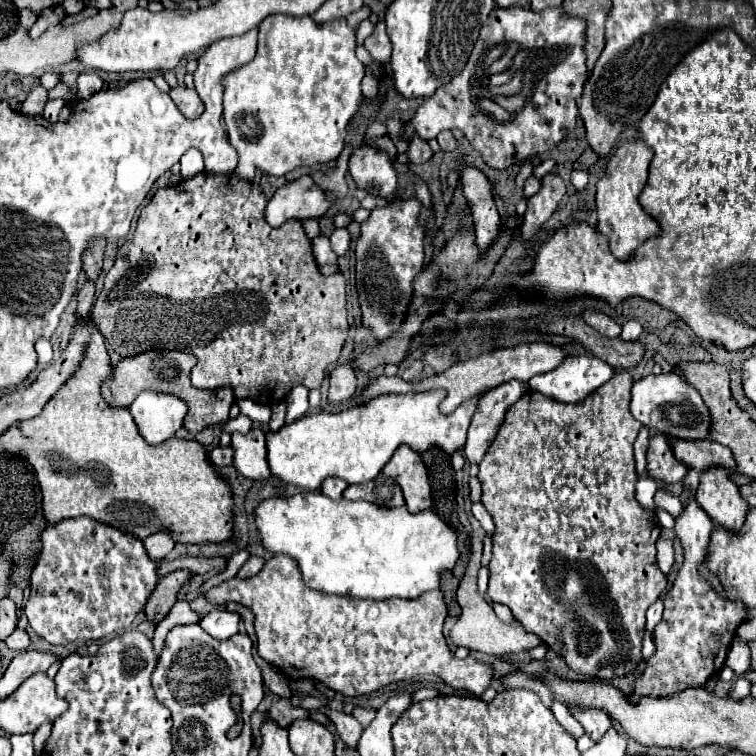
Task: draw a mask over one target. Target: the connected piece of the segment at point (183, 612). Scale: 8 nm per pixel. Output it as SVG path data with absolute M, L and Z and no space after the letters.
M178 600L173 606L169 615L161 621L155 631L152 639L154 651L156 654L160 654L163 646L165 637L170 629L176 625L186 624L198 624L201 621L201 615L197 611L193 611L189 606L189 603L184 600Z

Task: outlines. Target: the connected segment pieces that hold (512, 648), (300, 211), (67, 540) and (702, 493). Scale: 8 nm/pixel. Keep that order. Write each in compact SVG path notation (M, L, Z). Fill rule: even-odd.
M469 515L469 523L471 523L471 529L473 529L473 533L471 533L471 553L469 553L469 563L467 563L465 575L463 575L463 579L459 583L459 589L457 589L457 603L461 607L461 615L459 615L457 623L451 627L451 633L449 633L451 641L455 645L463 645L471 651L481 651L481 653L495 655L495 657L503 657L507 653L521 653L525 649L541 645L541 639L535 637L533 633L527 633L519 621L511 621L511 623L499 621L493 607L477 593L475 579L477 579L479 563L481 563L481 553L483 553L481 541L483 541L485 531L481 529L481 525L477 523L477 519L473 515Z
M309 175L287 181L279 187L265 207L265 221L271 227L283 225L287 219L319 219L329 207L327 197Z
M87 517L59 521L41 533L41 551L31 571L31 595L25 603L25 615L31 629L51 645L71 641L95 641L127 629L135 615L145 607L159 581L157 563L149 559L142 541L130 533L111 529Z
M723 465L705 469L701 473L697 503L713 519L713 523L729 531L737 531L743 525L749 509L747 501L739 493L739 487L733 483Z

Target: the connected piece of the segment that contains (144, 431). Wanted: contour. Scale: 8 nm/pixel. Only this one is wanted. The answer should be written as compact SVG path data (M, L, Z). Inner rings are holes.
M143 391L129 407L139 433L149 445L159 445L183 425L187 403L175 395Z

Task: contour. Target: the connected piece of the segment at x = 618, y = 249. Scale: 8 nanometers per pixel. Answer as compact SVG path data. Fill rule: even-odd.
M627 141L619 145L619 149L611 155L607 171L597 183L597 231L609 239L609 251L621 261L627 261L649 237L661 233L659 223L647 215L639 203L639 195L647 185L647 169L651 157L653 153L643 141Z

